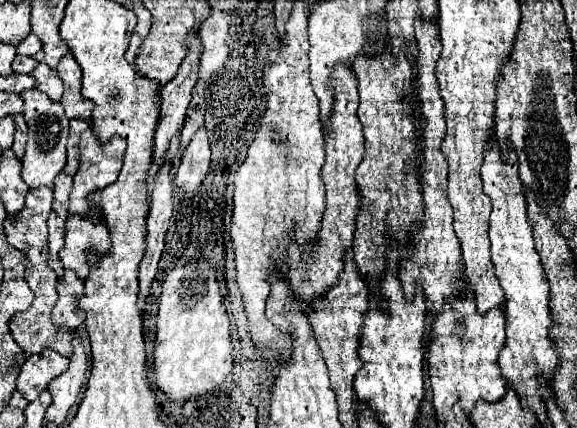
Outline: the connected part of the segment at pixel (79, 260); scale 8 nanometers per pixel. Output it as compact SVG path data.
M71 214L65 226L65 246L59 252L59 260L63 268L71 268L83 280L87 278L87 250L95 250L105 254L109 250L109 232L105 224L93 224L87 218Z

